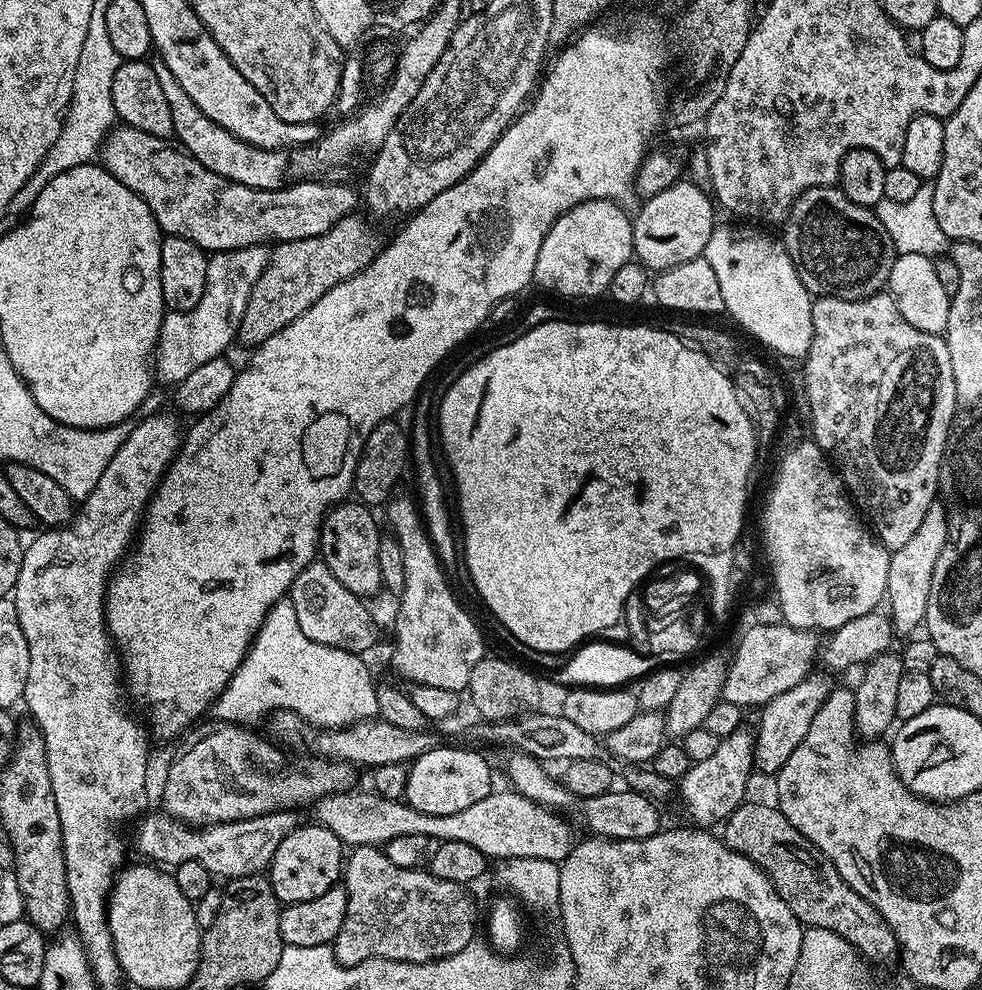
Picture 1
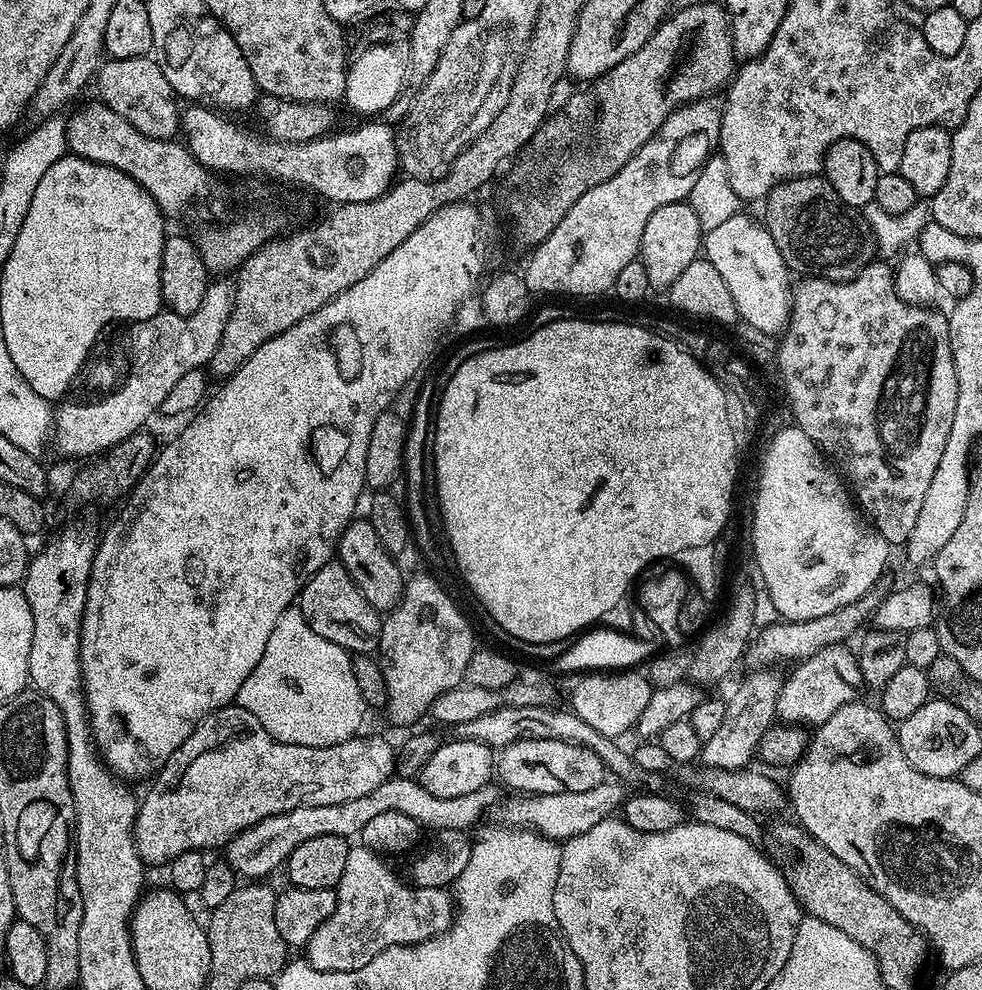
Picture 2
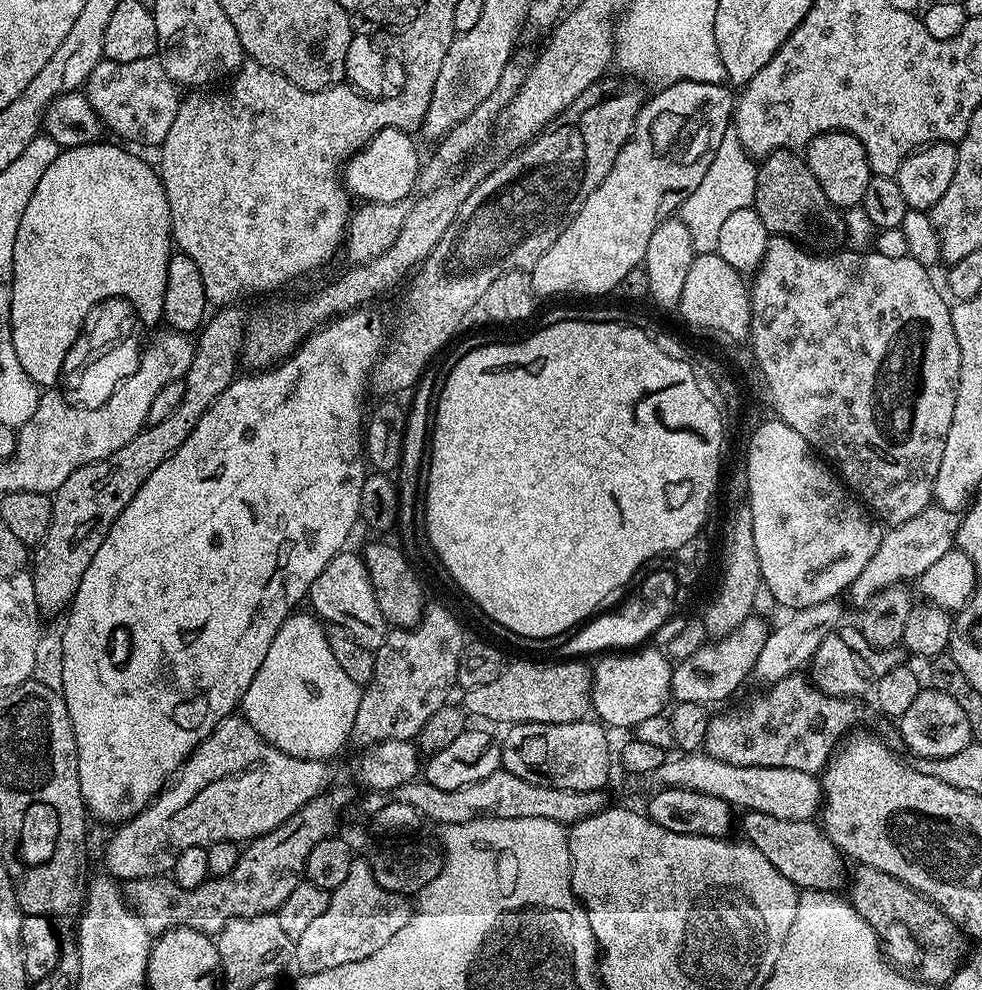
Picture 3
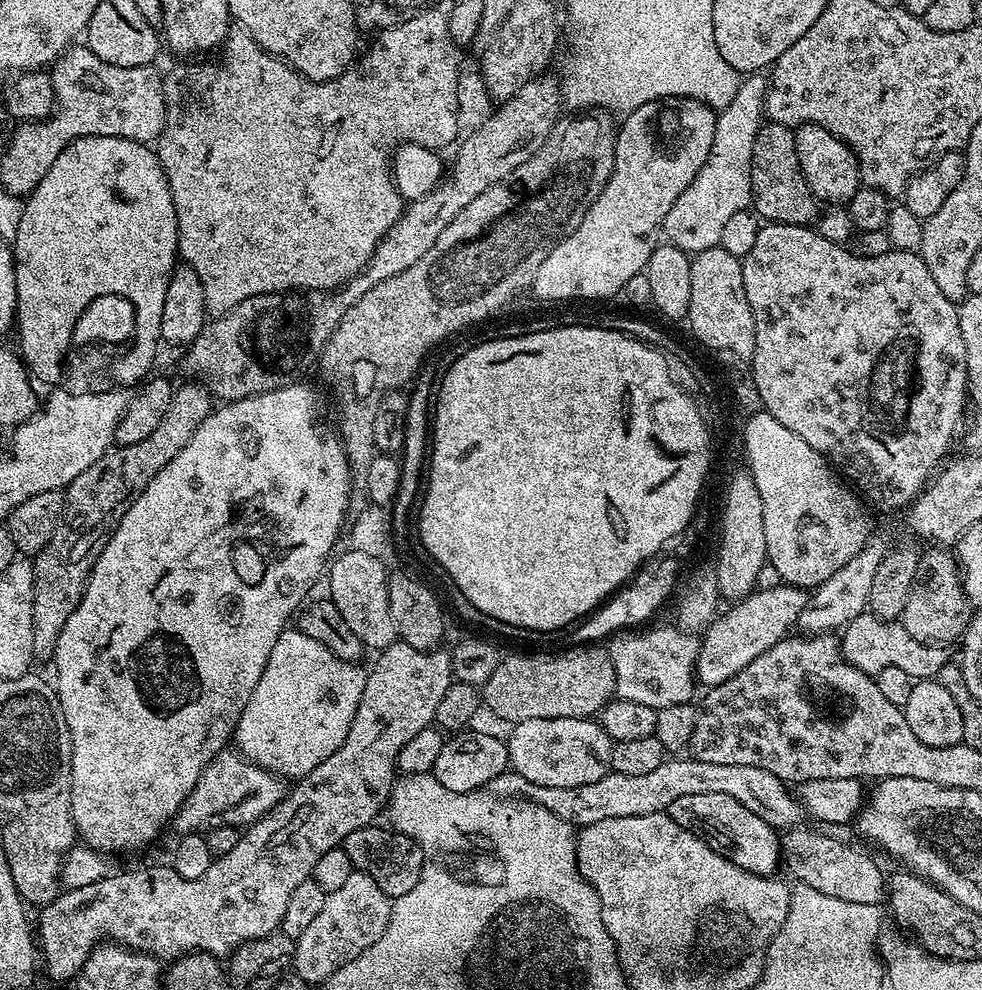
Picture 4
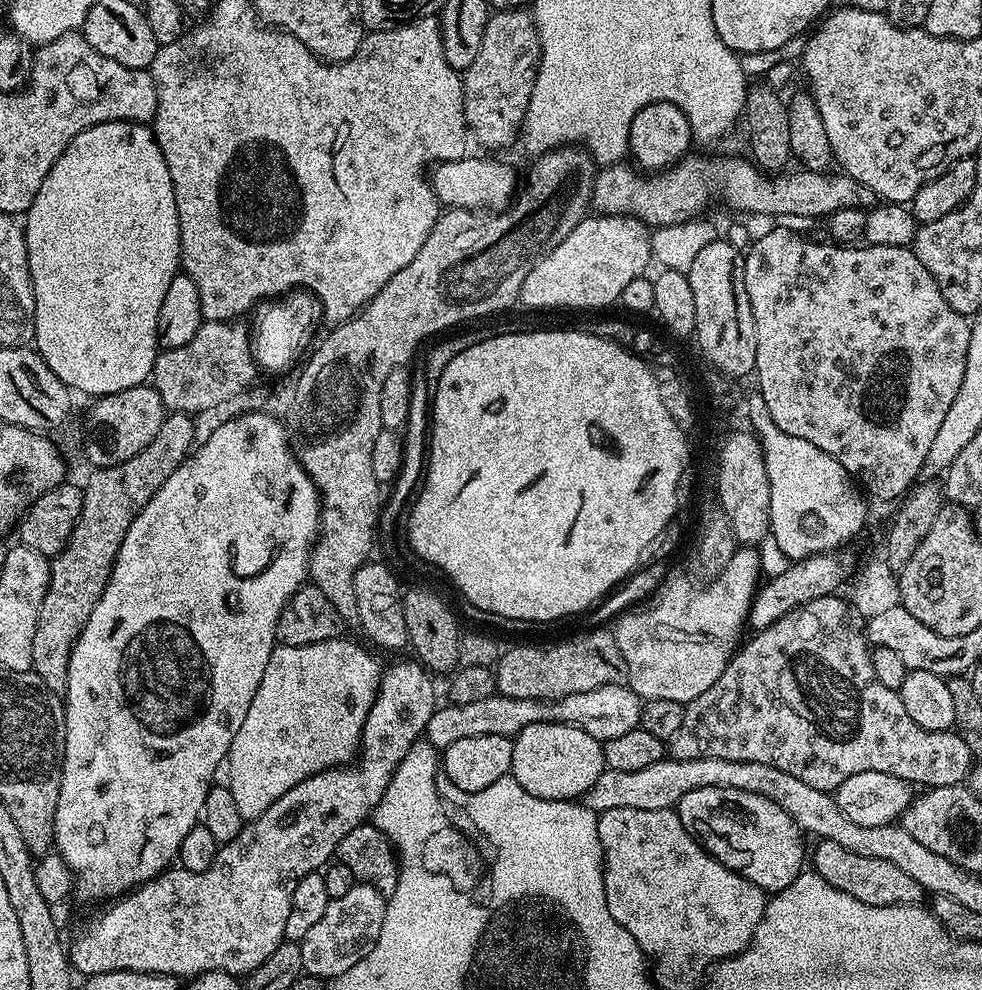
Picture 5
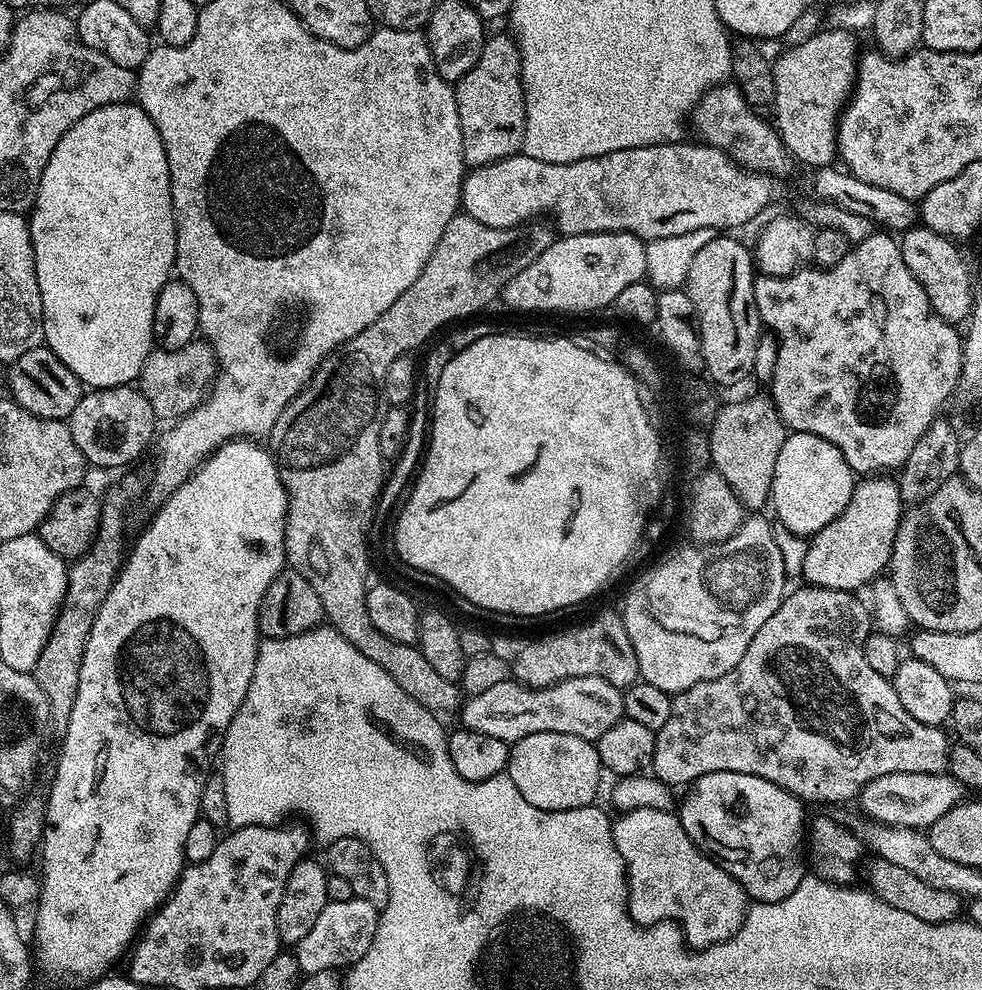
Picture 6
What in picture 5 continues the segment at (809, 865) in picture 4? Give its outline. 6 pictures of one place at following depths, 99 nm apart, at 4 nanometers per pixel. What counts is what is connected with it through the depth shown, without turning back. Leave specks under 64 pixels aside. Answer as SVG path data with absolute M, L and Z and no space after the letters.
M820 840L817 848L810 852L810 864L816 873L830 886L850 894L850 898L858 898L858 902L866 902L866 906L902 906L903 904L920 904L925 899L924 887L906 870L894 866L894 862L886 862L886 858L866 858L862 854L854 854L838 842Z

